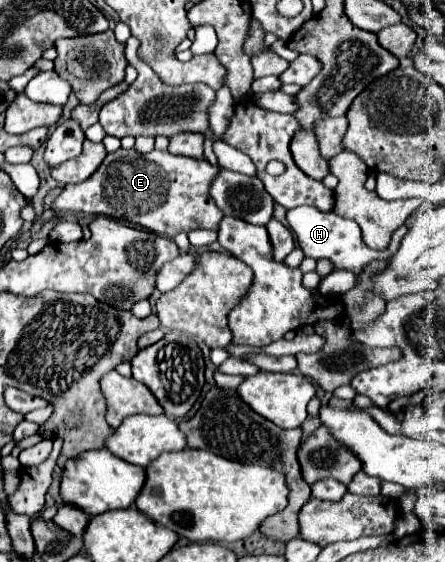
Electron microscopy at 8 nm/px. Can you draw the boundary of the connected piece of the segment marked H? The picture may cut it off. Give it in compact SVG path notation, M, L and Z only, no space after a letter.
M296 207L296 209L288 211L288 223L290 223L290 227L292 227L292 231L298 239L298 245L302 247L306 257L312 257L316 261L328 259L328 261L332 261L334 271L350 271L358 279L364 273L364 267L370 265L372 261L388 261L398 251L398 247L402 243L402 237L408 231L406 227L396 229L394 235L392 235L390 245L382 251L374 251L368 245L364 245L364 239L362 239L362 233L360 233L360 227L356 225L356 221L340 217L334 211L324 213L324 211L312 209L312 207Z

